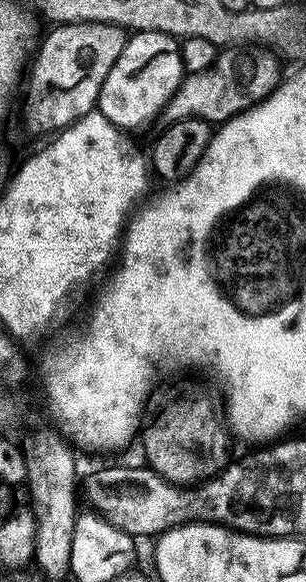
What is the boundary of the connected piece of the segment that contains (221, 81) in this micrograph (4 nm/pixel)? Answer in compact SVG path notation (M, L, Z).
M225 49L220 52L215 66L209 71L195 75L186 74L181 82L181 88L173 95L167 108L170 120L204 119L210 125L220 125L248 112L254 105L260 104L276 92L282 80L281 67L273 53L238 54L236 50Z

